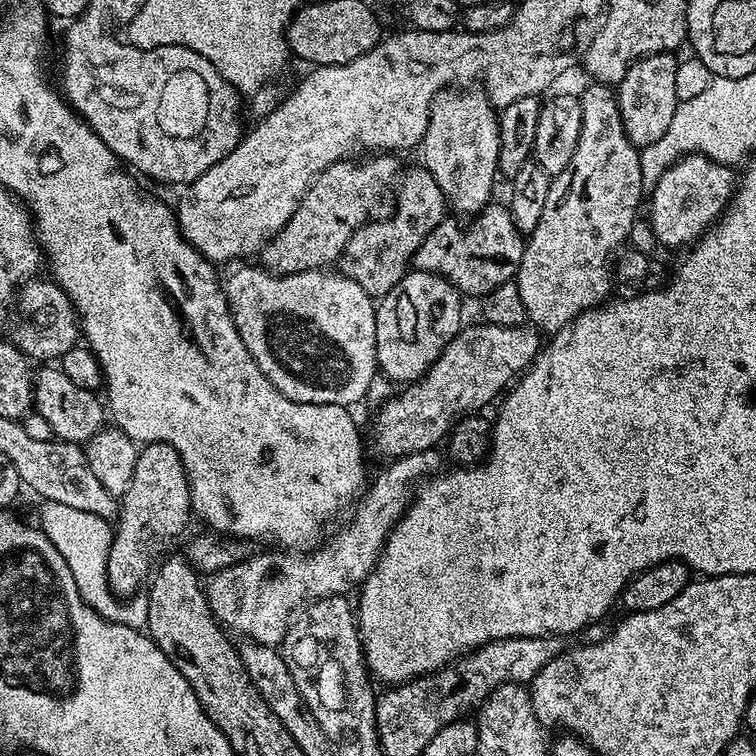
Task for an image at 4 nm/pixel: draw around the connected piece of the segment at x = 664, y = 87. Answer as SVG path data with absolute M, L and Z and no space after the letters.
M671 52L642 56L626 70L615 89L614 95L618 110L622 114L626 138L630 138L630 142L635 144L637 149L650 146L650 142L658 142L658 138L666 134L670 121L674 119L674 110L678 103L674 94L674 74L677 71L678 60Z

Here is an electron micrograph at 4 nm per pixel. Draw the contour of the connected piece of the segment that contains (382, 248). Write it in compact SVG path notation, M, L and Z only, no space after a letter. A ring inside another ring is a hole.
M417 166L403 173L398 180L398 191L394 196L392 215L374 220L357 230L350 242L346 242L344 253L338 261L339 271L343 272L362 290L374 298L384 296L409 271L412 255L422 246L426 234L434 230L446 218L446 201L438 183L423 166Z

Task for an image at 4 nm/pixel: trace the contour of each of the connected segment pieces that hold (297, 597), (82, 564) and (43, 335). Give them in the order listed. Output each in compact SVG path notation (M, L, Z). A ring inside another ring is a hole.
M427 448L393 459L389 463L392 465L382 469L376 481L367 485L351 513L353 516L328 541L325 539L316 546L321 548L313 547L312 556L307 556L304 550L260 552L215 573L209 579L212 581L207 581L206 595L216 621L229 633L237 632L244 636L240 638L247 638L251 643L280 646L294 613L309 597L348 594L351 588L352 591L359 589L383 552L392 527L404 517L414 489L425 478L441 471L438 453L436 448Z
M53 500L43 501L39 506L39 527L48 535L50 542L54 542L58 554L66 558L70 574L74 574L81 592L96 592L95 607L104 610L114 600L111 590L108 589L108 555L114 539L109 521L94 514L86 514L86 510L73 510L71 506L62 506L62 502Z
M33 278L20 285L15 303L26 315L32 316L25 324L20 324L10 332L10 339L22 354L32 362L56 362L67 354L71 348L77 347L81 339L80 318L70 298L60 289L59 284L51 278Z

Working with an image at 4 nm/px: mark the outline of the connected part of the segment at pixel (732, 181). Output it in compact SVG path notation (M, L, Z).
M695 154L684 156L678 163L669 166L650 190L652 205L648 208L648 220L652 223L657 242L681 250L695 244L732 203L732 193L738 184L732 172L729 165Z

